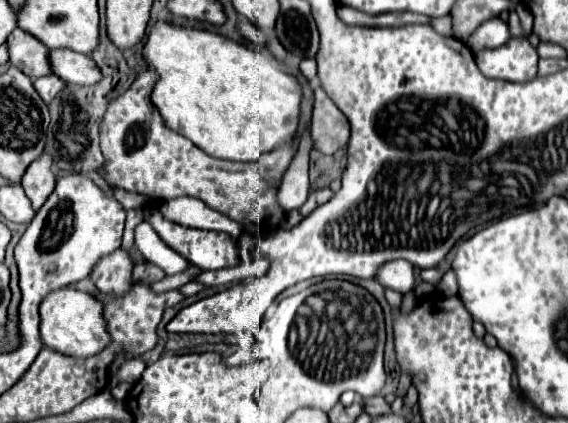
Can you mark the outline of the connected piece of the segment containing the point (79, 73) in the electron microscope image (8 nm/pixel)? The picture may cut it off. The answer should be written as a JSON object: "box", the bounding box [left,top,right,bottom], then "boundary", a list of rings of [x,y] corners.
{"box":[50,50,102,86],"boundary":[[[50,50],[50,64],[52,72],[68,84],[92,86],[102,80],[102,70],[86,54],[70,50]]]}

